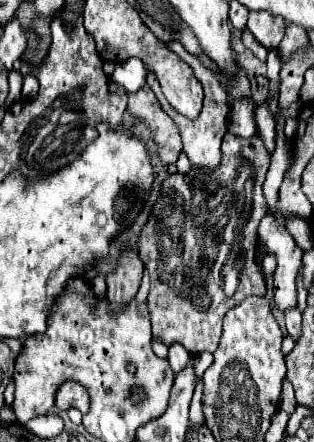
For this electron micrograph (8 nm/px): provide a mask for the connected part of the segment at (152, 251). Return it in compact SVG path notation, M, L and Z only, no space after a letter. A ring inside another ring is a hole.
M226 133L222 139L222 161L218 167L196 167L192 165L190 173L168 173L162 181L160 195L178 195L178 207L166 203L154 209L142 227L138 239L140 259L144 267L150 271L150 295L148 309L152 321L154 337L160 337L166 345L178 341L186 347L188 353L214 351L220 339L222 317L228 309L240 305L246 297L264 297L266 281L256 265L258 251L258 223L268 213L266 199L262 195L262 183L266 179L266 171L270 167L270 155L264 147L262 135L256 133L250 139L236 137ZM202 245L214 245L214 259L208 261L204 257ZM226 267L238 273L238 289L232 297L224 293L224 273Z

